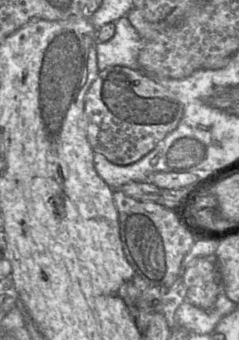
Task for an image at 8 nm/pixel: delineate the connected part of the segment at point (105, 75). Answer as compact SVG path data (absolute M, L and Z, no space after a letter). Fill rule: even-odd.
M125 66L99 71L85 95L87 139L93 151L116 165L132 164L155 148L179 124L183 106L153 79Z

